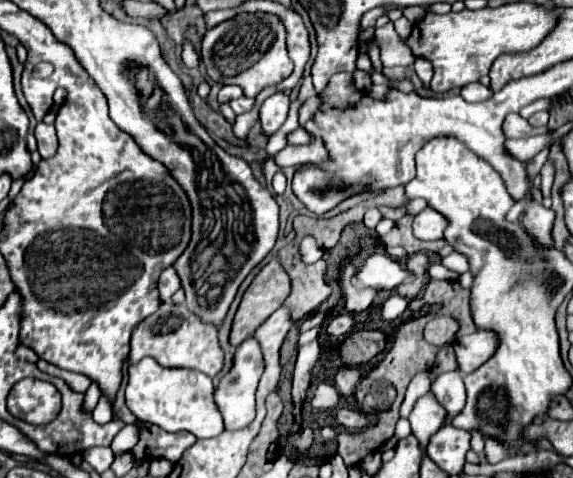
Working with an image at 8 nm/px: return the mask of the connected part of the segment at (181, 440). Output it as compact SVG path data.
M137 423L137 427L141 429L141 439L133 447L133 455L137 457L137 461L141 461L141 449L145 449L147 457L163 457L167 461L179 461L183 451L189 449L195 443L195 437L191 433L185 433L185 431L181 431L181 433L165 433L163 429L157 429L155 425L141 425L141 423Z

